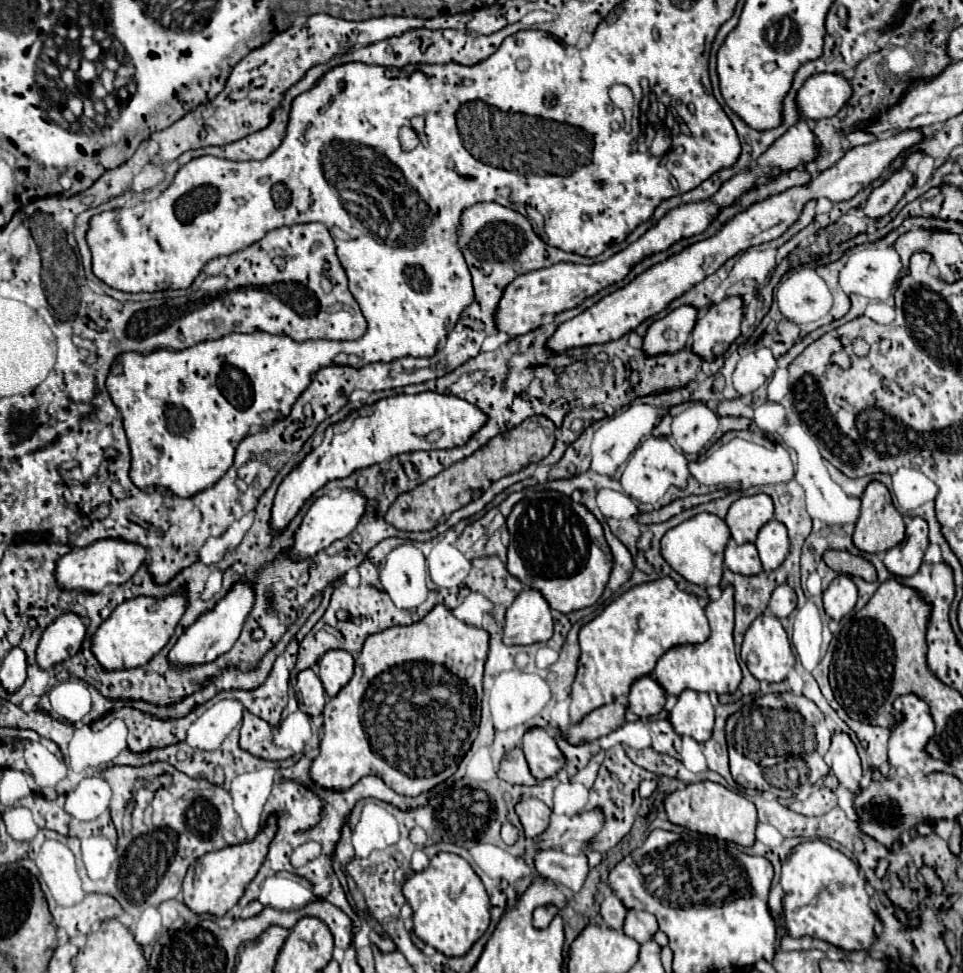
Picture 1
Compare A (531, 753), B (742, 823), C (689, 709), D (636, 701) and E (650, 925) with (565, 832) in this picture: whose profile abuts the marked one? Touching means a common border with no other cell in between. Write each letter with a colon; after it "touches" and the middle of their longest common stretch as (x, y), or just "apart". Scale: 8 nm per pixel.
A: apart
B: apart
C: apart
D: apart
E: apart

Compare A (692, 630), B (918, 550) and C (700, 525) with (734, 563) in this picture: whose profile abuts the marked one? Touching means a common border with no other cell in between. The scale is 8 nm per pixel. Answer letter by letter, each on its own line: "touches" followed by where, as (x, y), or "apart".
A: apart
B: apart
C: touches (724, 552)

